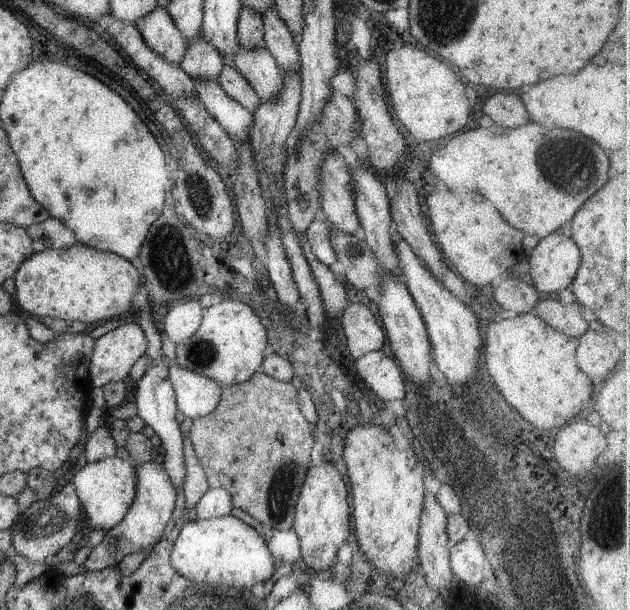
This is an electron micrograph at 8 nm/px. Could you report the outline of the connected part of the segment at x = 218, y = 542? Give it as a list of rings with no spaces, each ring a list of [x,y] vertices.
[[[230,514],[209,520],[192,521],[189,519],[189,522],[184,522],[173,543],[171,564],[173,564],[175,572],[197,584],[237,588],[237,590],[251,590],[257,583],[271,581],[275,574],[274,558],[269,552],[264,537],[246,522],[240,521]]]

